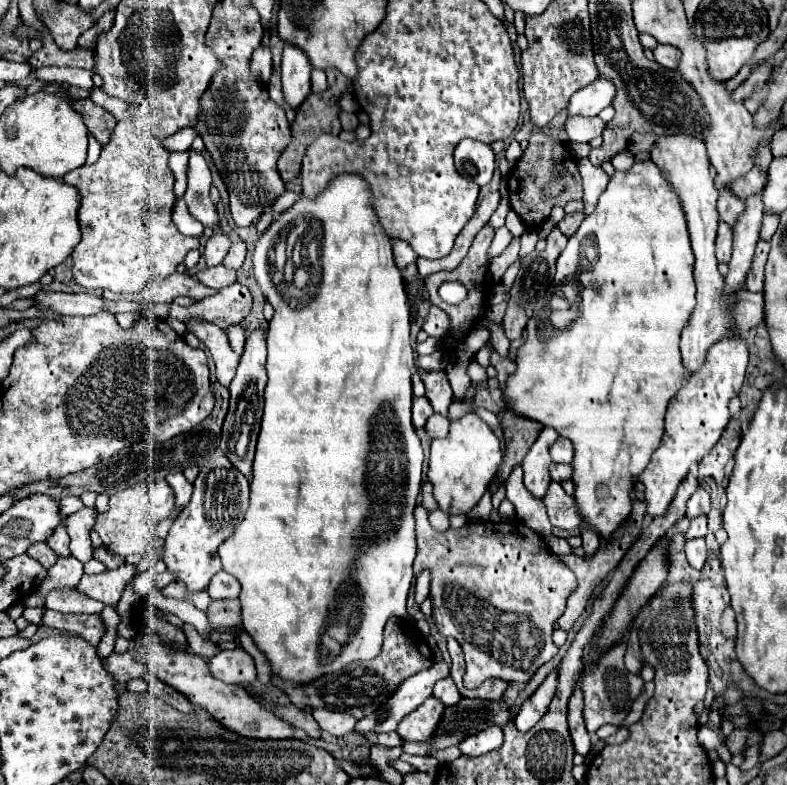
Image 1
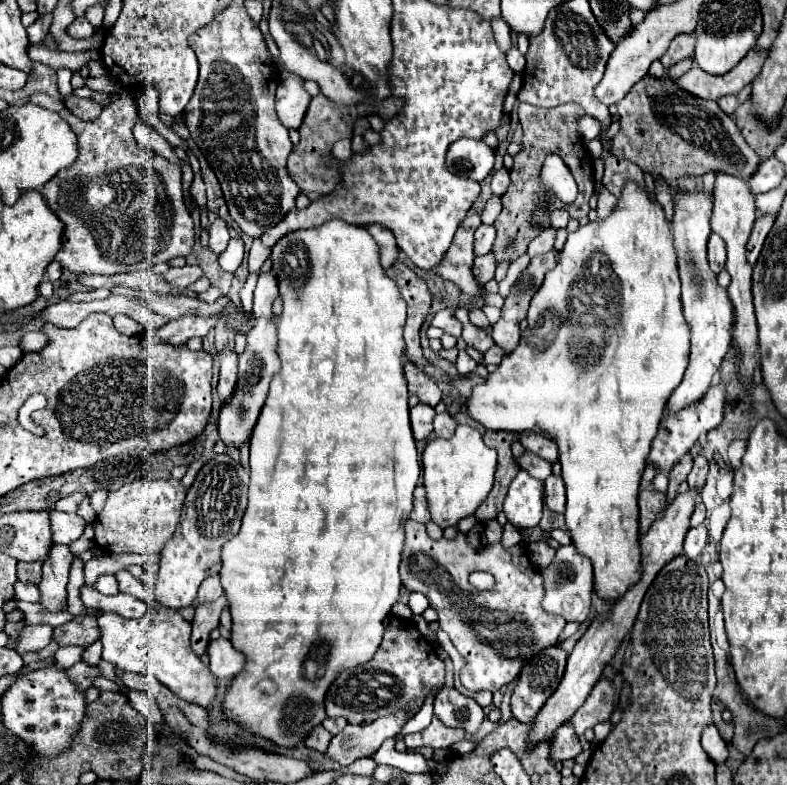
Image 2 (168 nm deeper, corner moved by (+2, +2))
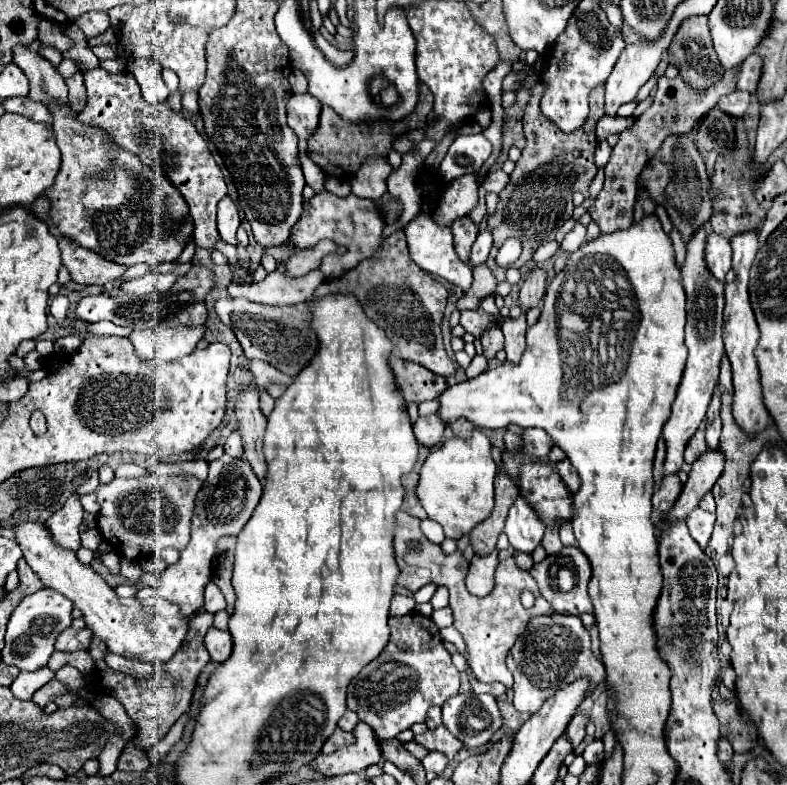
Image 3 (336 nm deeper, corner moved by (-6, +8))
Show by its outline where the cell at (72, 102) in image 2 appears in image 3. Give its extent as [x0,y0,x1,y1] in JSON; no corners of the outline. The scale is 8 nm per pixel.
[66,72,86,112]

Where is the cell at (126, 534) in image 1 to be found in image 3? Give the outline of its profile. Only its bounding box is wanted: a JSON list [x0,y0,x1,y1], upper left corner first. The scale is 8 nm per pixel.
[96,474,202,560]

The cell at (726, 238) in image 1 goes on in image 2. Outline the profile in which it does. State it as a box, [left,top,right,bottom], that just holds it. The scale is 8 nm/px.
[708,232,726,274]

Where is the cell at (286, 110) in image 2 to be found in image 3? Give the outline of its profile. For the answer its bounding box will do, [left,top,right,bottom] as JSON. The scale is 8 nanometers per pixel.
[288,92,320,140]

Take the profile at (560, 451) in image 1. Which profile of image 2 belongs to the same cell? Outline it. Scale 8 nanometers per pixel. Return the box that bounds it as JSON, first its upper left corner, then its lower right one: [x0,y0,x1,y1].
[520,432,558,462]

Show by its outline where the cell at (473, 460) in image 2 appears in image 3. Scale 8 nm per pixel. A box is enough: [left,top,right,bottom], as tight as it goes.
[416,430,496,540]

